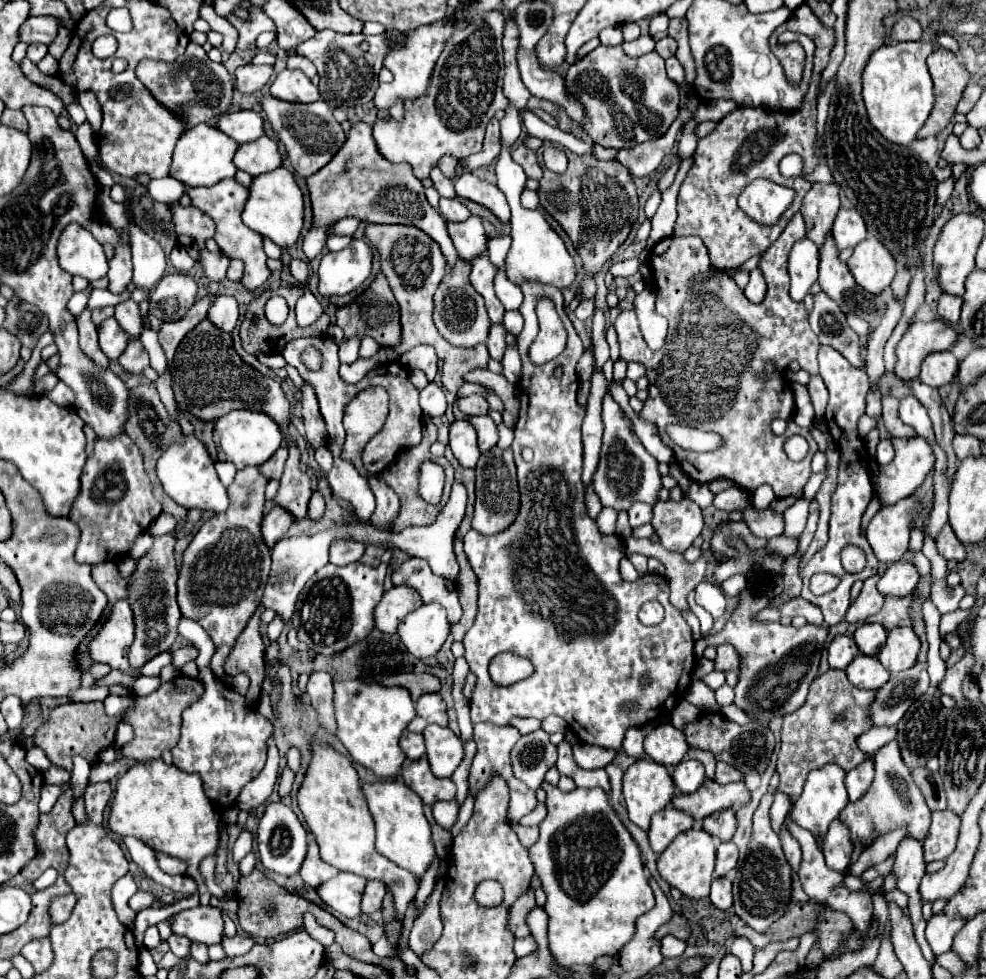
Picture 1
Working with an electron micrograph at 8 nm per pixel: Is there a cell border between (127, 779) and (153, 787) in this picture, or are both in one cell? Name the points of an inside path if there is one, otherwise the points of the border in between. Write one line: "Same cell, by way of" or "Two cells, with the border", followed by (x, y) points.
Same cell, by way of (140, 778)

